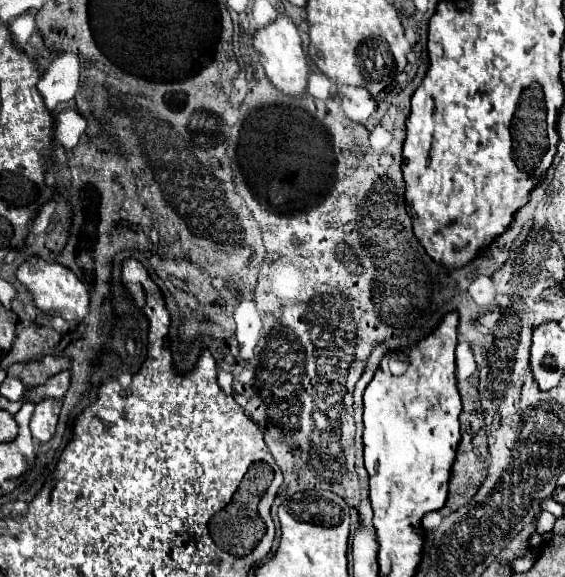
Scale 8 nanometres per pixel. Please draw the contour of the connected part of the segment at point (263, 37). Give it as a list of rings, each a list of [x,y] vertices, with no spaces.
[[[280,16],[276,22],[272,22],[270,26],[258,30],[254,34],[254,50],[260,54],[260,62],[266,70],[268,80],[282,90],[288,96],[300,98],[306,92],[306,82],[308,82],[308,60],[306,54],[302,50],[302,40],[298,34],[298,28],[294,26],[294,22],[288,16]]]

